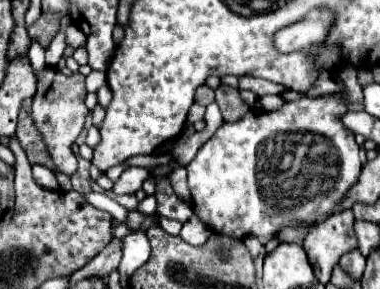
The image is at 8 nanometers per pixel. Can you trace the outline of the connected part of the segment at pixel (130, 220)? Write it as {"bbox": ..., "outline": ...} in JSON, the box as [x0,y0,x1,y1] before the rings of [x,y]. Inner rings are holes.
{"bbox":[125,211,155,229],"outline":[[[131,211],[129,215],[127,215],[127,221],[125,221],[125,225],[129,227],[129,229],[147,229],[149,225],[153,225],[155,223],[155,217],[145,217],[145,215],[141,215],[139,211]]]}

